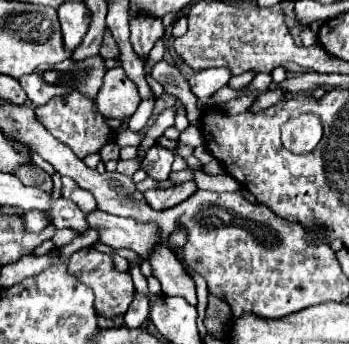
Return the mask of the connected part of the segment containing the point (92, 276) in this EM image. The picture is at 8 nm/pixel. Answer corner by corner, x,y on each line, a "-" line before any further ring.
88,247
88,249
80,249
76,253
72,253
70,257
70,271
72,275
76,275
82,283
88,283
92,289
94,289
94,295
96,295
96,301
94,301
94,307
98,311
98,315
102,317
118,317
118,315
124,315
132,303
132,297
134,297
134,285
132,285
132,277
130,273
120,273
116,267
114,267
114,261
110,255
104,255
104,253
98,253
96,249

